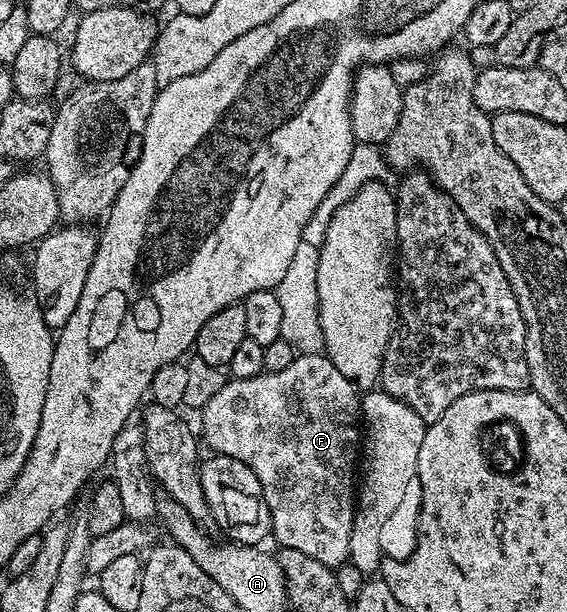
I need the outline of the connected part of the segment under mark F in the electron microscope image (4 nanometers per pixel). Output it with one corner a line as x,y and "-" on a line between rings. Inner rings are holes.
318,352
318,353
316,353
316,354
302,354
302,353
298,353
298,354
297,354
297,355
296,355
296,357
294,357
294,359
293,359
293,363
292,363
292,364
291,364
291,368
283,368
283,372
266,372
266,373
264,373
264,374
260,374
260,375
259,375
259,376
251,376
251,377
250,377
250,378
234,378
234,377
230,377
230,378
229,378
229,379
228,379
228,380
227,380
227,381
225,381
225,383
224,383
224,384
223,384
223,388
219,388
219,392
215,392
215,396
213,396
213,397
212,397
212,398
211,398
211,400
210,400
210,401
209,401
209,403
208,403
208,404
207,404
207,405
205,405
205,407
204,407
204,408
203,408
203,409
202,409
202,410
201,410
201,411
200,411
200,414
201,414
201,434
202,434
202,435
201,435
201,434
200,434
200,437
201,437
201,438
202,438
202,439
203,439
203,442
204,442
204,438
203,438
203,437
205,437
205,442
206,442
206,444
207,444
207,445
209,445
209,446
210,446
210,448
211,448
211,449
210,449
210,451
212,451
212,453
213,453
213,454
222,454
222,455
223,455
223,456
231,456
231,457
232,457
232,458
234,458
234,459
235,459
235,460
243,460
243,464
247,464
247,468
251,468
251,472
255,472
255,476
259,476
259,484
260,484
260,485
261,485
261,487
262,487
262,488
263,488
263,496
264,496
264,497
265,497
265,499
266,499
266,500
267,500
267,508
268,508
268,509
269,509
269,515
270,515
270,516
271,516
271,520
272,520
272,521
273,521
273,528
272,528
272,531
271,531
271,538
272,538
272,541
274,541
274,540
275,540
275,541
277,541
277,543
276,543
276,545
277,545
277,546
278,546
278,547
282,547
282,546
286,546
286,547
287,547
287,548
299,548
299,552
307,552
307,556
311,556
311,557
312,557
312,558
314,558
314,559
315,559
315,560
319,560
319,564
327,564
327,565
328,565
328,566
332,566
332,567
334,567
334,568
336,568
336,567
338,567
338,566
342,566
342,564
343,564
343,563
344,563
344,562
347,562
347,561
349,561
349,549
350,549
350,548
351,548
351,524
352,524
352,523
353,523
353,511
354,511
354,509
355,509
355,467
356,467
356,466
357,466
357,465
358,465
358,462
359,462
359,447
360,447
360,446
361,446
361,445
362,445
362,442
363,442
363,430
362,430
362,427
361,427
361,426
360,426
360,425
359,425
359,411
360,411
360,409
361,409
361,398
360,398
360,397
359,397
359,390
358,390
358,387
356,387
356,386
354,386
354,385
353,385
353,383
352,383
352,382
349,382
349,381
348,381
348,380
347,380
347,376
343,376
343,372
339,372
339,368
335,368
335,364
334,364
334,363
333,363
333,361
331,361
331,359
329,359
329,358
328,358
328,356
326,356
326,355
325,355
325,354
324,354
324,353
321,353
321,352

